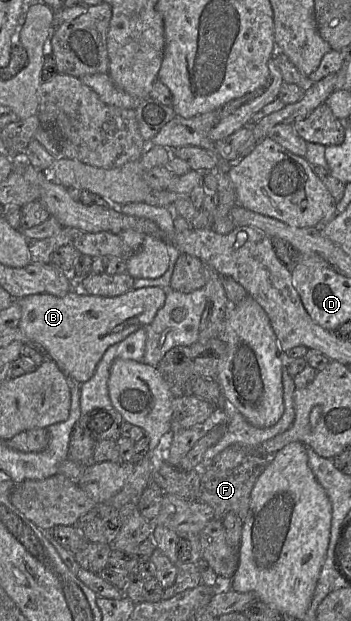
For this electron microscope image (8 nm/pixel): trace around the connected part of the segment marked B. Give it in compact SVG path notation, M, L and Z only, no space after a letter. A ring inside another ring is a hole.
M155 286L134 288L120 296L103 297L90 295L75 288L62 297L35 294L18 301L21 308L18 328L27 343L37 346L71 381L80 385L93 376L97 365L110 346L120 343L135 331L146 328L152 323L166 301L166 290Z

